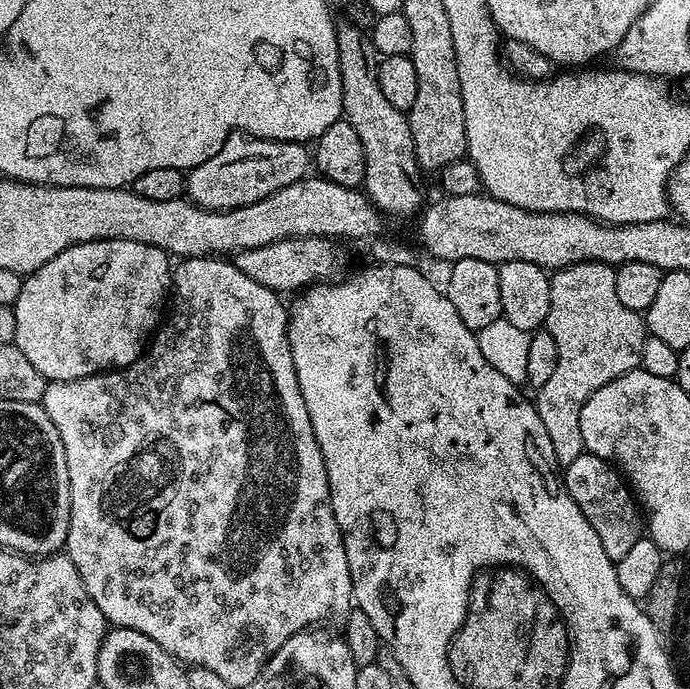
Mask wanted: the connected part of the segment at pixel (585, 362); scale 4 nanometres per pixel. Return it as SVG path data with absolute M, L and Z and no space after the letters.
M587 260L581 264L571 264L565 268L557 268L550 276L550 310L546 321L546 331L552 335L554 342L558 342L558 366L554 369L554 375L546 381L546 386L542 386L534 396L534 403L538 410L538 418L542 418L542 426L546 426L546 434L550 434L550 446L554 446L554 458L557 465L566 466L570 462L574 462L574 458L578 458L585 452L584 443L582 442L582 430L580 429L580 411L586 402L586 398L590 398L590 394L594 394L594 390L598 390L602 386L606 386L606 382L610 382L614 378L618 378L622 374L632 372L635 368L640 367L640 359L642 358L642 346L644 340L650 334L646 327L646 320L643 315L634 310L626 310L626 306L622 306L622 301L618 299L618 293L614 290L614 278L616 277L616 268L611 264L603 264L597 260Z

